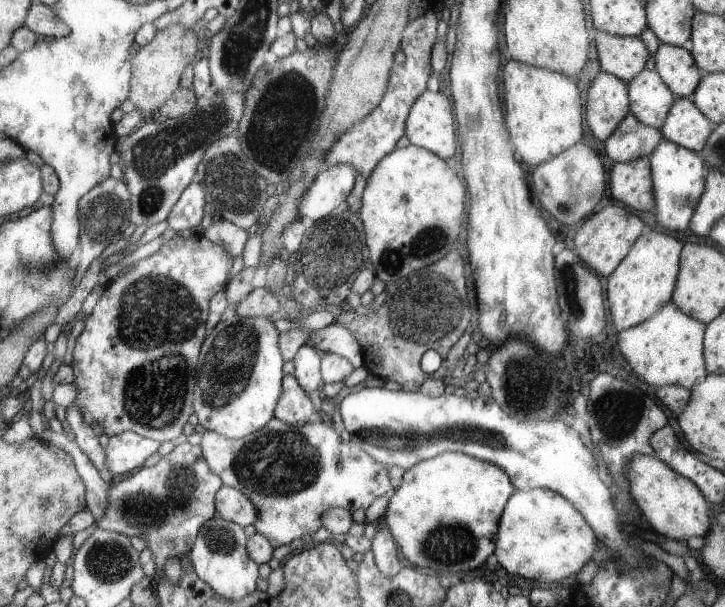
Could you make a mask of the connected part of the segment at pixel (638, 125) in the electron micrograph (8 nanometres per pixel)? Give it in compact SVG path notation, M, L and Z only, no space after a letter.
M628 114L607 139L604 150L615 163L626 163L650 157L663 140L661 130L645 126L634 115Z

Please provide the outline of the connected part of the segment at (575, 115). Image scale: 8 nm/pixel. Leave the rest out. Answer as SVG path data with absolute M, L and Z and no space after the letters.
M508 59L503 67L507 130L516 151L530 168L559 157L582 138L582 102L578 86L563 73Z

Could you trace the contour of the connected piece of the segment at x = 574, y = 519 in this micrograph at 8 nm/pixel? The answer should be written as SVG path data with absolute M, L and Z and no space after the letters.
M535 487L528 491L516 489L500 518L494 555L498 563L508 573L541 583L560 583L565 578L577 574L590 561L597 550L597 541L598 538L593 528L580 515L574 504L570 503L563 495L541 487Z

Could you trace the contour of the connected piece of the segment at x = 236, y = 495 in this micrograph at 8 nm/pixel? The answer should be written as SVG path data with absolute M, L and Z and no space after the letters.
M224 485L216 494L217 516L246 528L259 518L257 507L236 488Z

